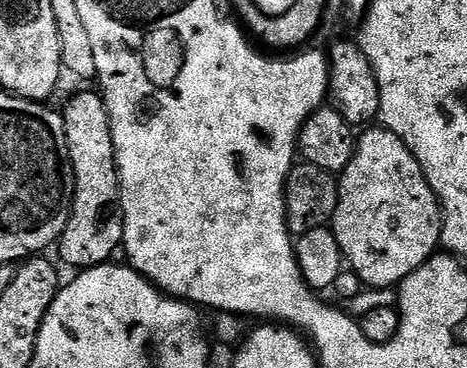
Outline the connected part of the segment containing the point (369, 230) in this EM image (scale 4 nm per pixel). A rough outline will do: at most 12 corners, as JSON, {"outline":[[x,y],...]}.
{"outline":[[366,129],[331,229],[348,269],[400,287],[441,205],[395,132]]}

